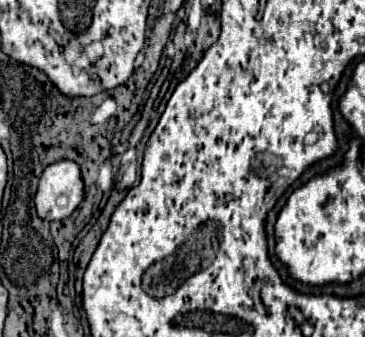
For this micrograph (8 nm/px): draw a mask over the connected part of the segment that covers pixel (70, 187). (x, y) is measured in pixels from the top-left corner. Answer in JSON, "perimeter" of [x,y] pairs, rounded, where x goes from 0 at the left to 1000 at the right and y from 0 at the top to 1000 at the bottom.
{"perimeter":[[[153,478],[132,490],[110,525],[93,585],[110,650],[164,656],[197,638],[230,579],[219,496],[203,478]]]}

